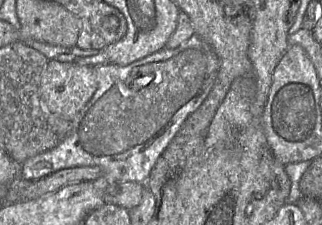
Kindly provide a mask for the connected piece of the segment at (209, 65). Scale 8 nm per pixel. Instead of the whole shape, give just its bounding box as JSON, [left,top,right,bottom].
[19,33,220,183]

